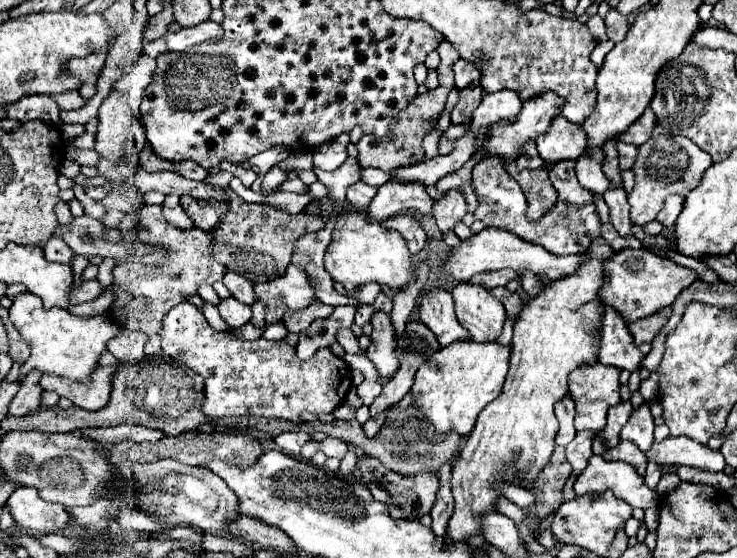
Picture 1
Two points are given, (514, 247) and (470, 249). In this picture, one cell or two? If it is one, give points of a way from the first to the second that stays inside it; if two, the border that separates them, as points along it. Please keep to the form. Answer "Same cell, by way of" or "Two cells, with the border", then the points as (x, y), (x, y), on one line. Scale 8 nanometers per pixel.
Same cell, by way of (492, 243)

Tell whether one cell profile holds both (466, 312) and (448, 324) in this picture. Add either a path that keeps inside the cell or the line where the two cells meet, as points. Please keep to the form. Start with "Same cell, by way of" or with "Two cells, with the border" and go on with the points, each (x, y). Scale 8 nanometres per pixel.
Two cells, with the border (452, 293), (457, 320), (459, 320), (459, 322), (471, 333), (472, 341)

